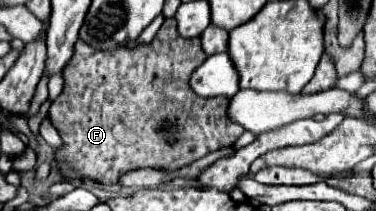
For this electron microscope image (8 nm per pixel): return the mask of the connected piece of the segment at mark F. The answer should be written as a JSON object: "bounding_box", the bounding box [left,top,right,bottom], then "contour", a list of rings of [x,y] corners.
{"bounding_box":[50,18,244,184],"contour":[[[174,18],[164,20],[152,44],[134,50],[126,46],[96,50],[84,40],[78,40],[74,56],[64,70],[64,90],[50,106],[50,120],[64,142],[60,150],[54,150],[62,178],[120,184],[120,176],[130,170],[178,170],[222,146],[232,146],[244,128],[228,118],[230,98],[202,98],[196,96],[188,84],[192,72],[206,58],[200,38],[182,38],[176,30]]]}

